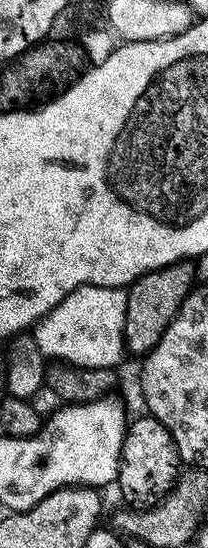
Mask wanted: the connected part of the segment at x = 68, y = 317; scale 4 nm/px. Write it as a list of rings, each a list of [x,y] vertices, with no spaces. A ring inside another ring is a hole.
[[[81,286],[37,323],[35,337],[41,350],[61,350],[66,363],[87,368],[117,368],[121,357],[127,354],[126,316],[127,293],[122,287]]]

